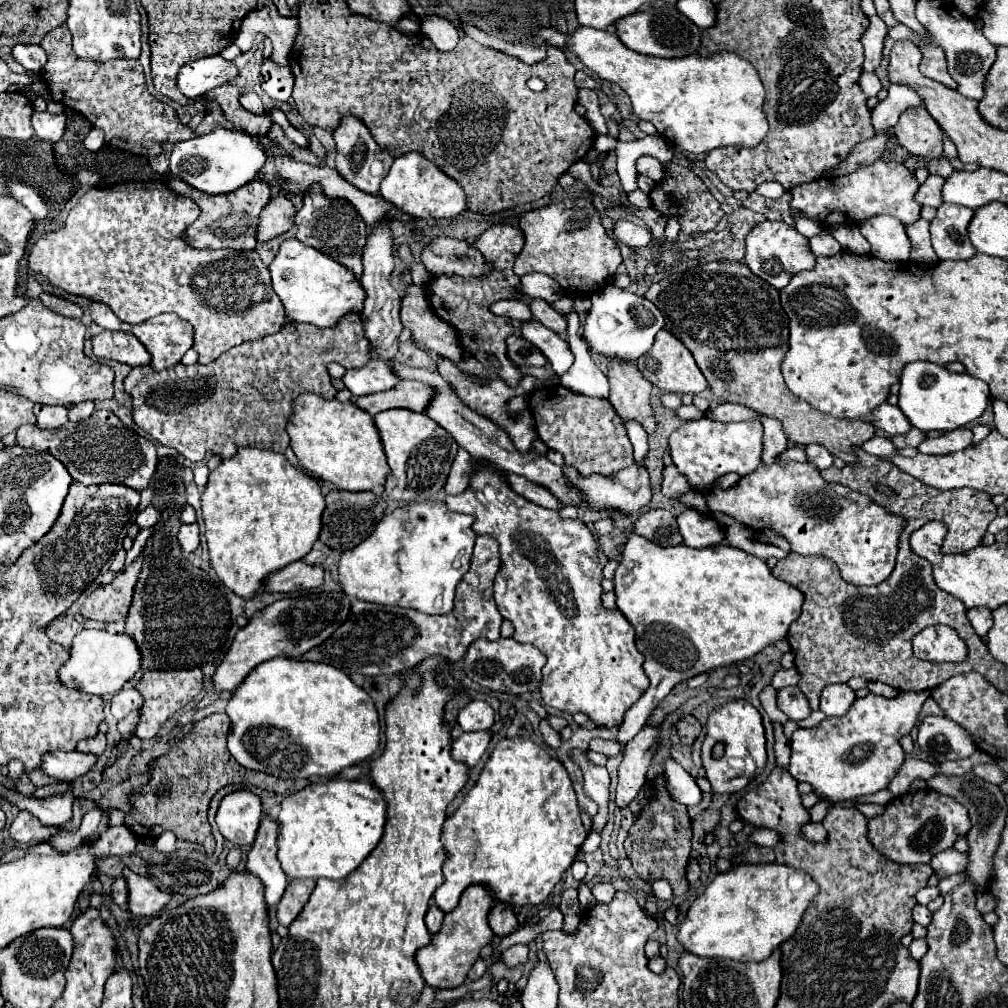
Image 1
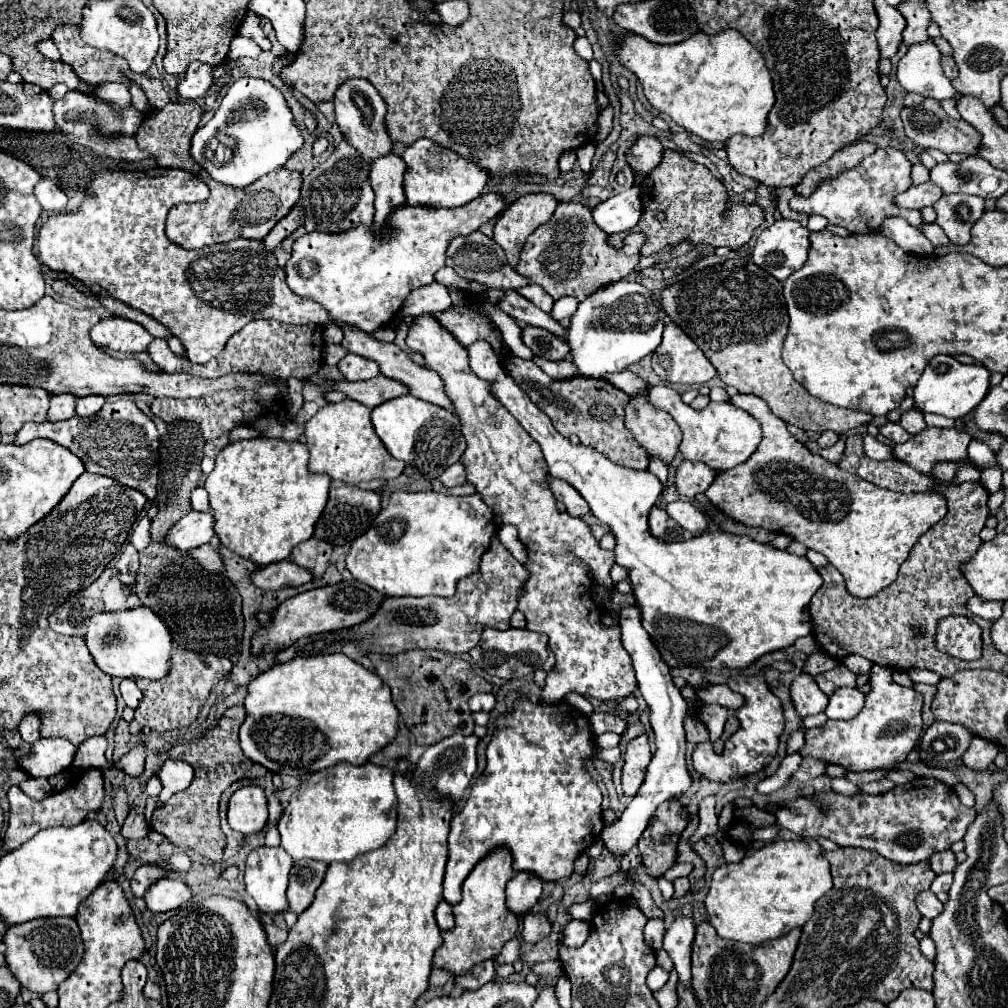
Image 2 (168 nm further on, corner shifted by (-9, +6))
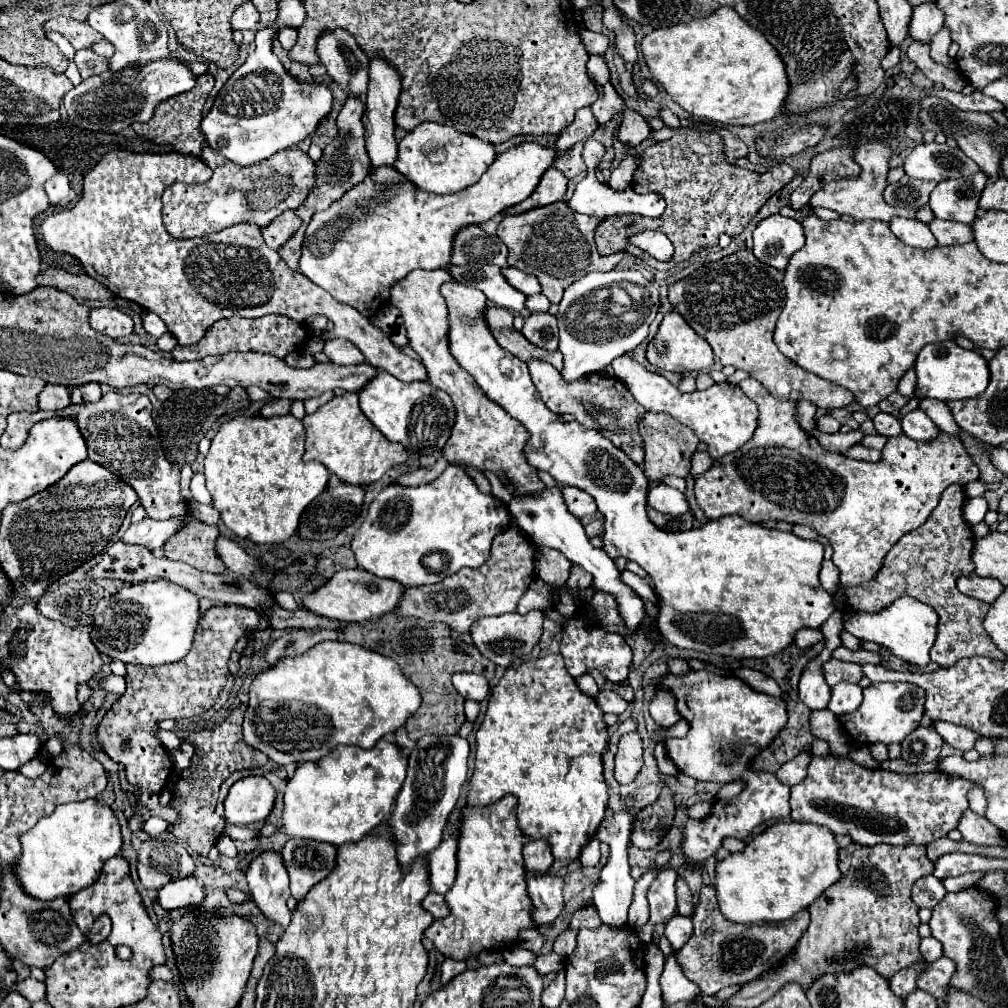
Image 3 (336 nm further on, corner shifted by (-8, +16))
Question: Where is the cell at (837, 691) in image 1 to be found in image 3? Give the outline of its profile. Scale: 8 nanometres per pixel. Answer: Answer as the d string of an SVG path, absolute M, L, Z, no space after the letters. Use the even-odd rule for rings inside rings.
M839 682L837 686L833 686L831 692L831 702L829 702L829 710L837 716L843 714L851 714L859 708L861 704L861 688L859 684L851 684L851 682Z

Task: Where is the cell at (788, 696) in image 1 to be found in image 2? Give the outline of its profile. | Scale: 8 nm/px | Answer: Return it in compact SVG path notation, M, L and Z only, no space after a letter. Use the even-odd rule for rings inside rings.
M798 674L790 684L790 698L796 712L804 718L810 714L820 714L826 710L828 696L818 688L814 678L808 674Z

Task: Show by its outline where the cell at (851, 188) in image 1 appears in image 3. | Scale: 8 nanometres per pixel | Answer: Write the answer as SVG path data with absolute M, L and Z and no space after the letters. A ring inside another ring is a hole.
M871 142L855 148L853 160L861 166L861 174L857 178L841 178L833 180L827 186L823 186L819 192L813 194L811 198L811 208L829 208L839 212L841 216L851 216L853 220L881 220L881 222L891 222L895 216L903 218L915 218L915 210L911 208L891 208L883 200L883 190L887 186L887 172L889 172L889 156L891 150L885 144Z

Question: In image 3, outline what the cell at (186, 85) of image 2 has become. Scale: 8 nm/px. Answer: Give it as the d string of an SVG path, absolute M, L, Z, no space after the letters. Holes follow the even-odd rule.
M163 58L147 62L139 68L129 66L123 68L121 72L107 70L97 76L91 76L65 94L63 106L69 114L69 120L79 128L99 130L99 132L121 132L133 122L151 120L153 110L159 102L191 90L195 86L195 80L197 80L195 74L187 66L177 64L171 58Z

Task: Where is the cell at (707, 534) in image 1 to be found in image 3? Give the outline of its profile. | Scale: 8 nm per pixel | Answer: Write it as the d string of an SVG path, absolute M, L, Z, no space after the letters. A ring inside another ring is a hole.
M653 484L647 492L647 506L657 510L657 512L663 512L663 514L685 514L689 512L689 504L685 500L685 496L667 486L667 484Z

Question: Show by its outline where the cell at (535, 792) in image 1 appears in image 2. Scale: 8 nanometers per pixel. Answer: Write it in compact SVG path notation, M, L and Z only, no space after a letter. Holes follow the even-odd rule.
M526 698L516 702L516 710L512 714L496 720L496 730L486 750L488 766L472 786L464 808L454 814L450 822L450 852L444 876L444 900L448 904L454 906L460 902L462 882L468 878L472 868L486 858L486 854L500 846L510 850L514 858L514 872L532 872L542 878L542 882L556 882L574 872L574 860L596 842L604 828L602 792L584 770L584 760L588 760L590 752L594 750L592 732L586 720L588 718L582 712L566 702L534 706Z

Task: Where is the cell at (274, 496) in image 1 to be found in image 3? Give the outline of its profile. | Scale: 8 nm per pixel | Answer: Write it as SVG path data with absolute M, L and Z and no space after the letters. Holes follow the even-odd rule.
M293 414L287 416L235 416L223 422L211 440L211 448L205 456L207 490L213 496L213 506L221 512L221 520L229 530L241 538L249 538L257 544L281 544L289 540L299 524L301 512L323 492L329 480L327 468L319 462L303 462L305 428Z

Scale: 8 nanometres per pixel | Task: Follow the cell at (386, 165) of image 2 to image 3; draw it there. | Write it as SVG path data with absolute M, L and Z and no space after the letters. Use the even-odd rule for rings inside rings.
M373 56L369 58L369 86L367 86L367 110L363 114L363 124L365 124L365 140L367 140L367 154L371 162L379 168L383 164L393 166L397 160L397 142L393 138L395 132L395 122L393 122L393 112L397 108L397 100L401 94L401 76L399 72L385 60L383 56Z

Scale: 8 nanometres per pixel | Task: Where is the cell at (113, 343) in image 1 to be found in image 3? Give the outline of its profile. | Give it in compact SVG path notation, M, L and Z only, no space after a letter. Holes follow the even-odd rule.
M117 306L93 308L91 314L89 314L89 322L97 332L111 336L115 340L125 338L133 332L133 318Z

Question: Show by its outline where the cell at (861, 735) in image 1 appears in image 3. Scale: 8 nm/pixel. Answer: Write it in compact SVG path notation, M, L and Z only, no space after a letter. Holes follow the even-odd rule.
M873 682L863 690L863 704L857 712L841 716L841 724L845 730L861 744L873 744L873 742L903 742L905 736L915 730L923 716L923 704L925 704L925 692L923 688L909 684L909 682Z

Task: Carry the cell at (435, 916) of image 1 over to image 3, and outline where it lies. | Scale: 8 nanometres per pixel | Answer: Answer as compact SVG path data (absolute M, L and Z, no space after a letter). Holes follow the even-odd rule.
M429 892L429 894L425 896L425 900L421 902L421 906L423 906L433 918L445 918L445 916L447 916L447 904L445 904L443 896L437 894L437 892Z

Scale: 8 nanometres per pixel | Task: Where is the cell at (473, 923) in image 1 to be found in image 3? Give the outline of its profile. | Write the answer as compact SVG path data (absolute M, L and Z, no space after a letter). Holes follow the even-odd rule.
M511 794L503 796L495 806L459 808L457 878L445 894L449 916L433 920L425 930L433 946L453 960L467 960L481 950L505 950L517 944L521 930L535 926L521 854L525 836L521 834L515 808L517 800Z

